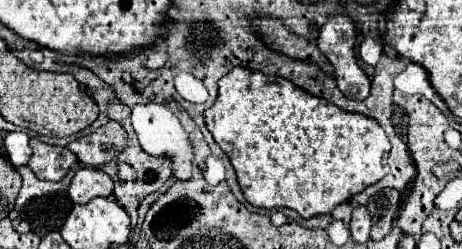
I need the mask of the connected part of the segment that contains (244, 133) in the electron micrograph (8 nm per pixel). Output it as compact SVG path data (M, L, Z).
M234 67L220 79L218 97L214 105L206 109L204 117L214 141L228 155L246 201L256 207L288 207L308 219L330 213L336 205L380 181L386 171L390 171L386 161L390 141L376 119L342 111L334 103L302 91L292 81L262 71L256 73L246 71L244 67Z

